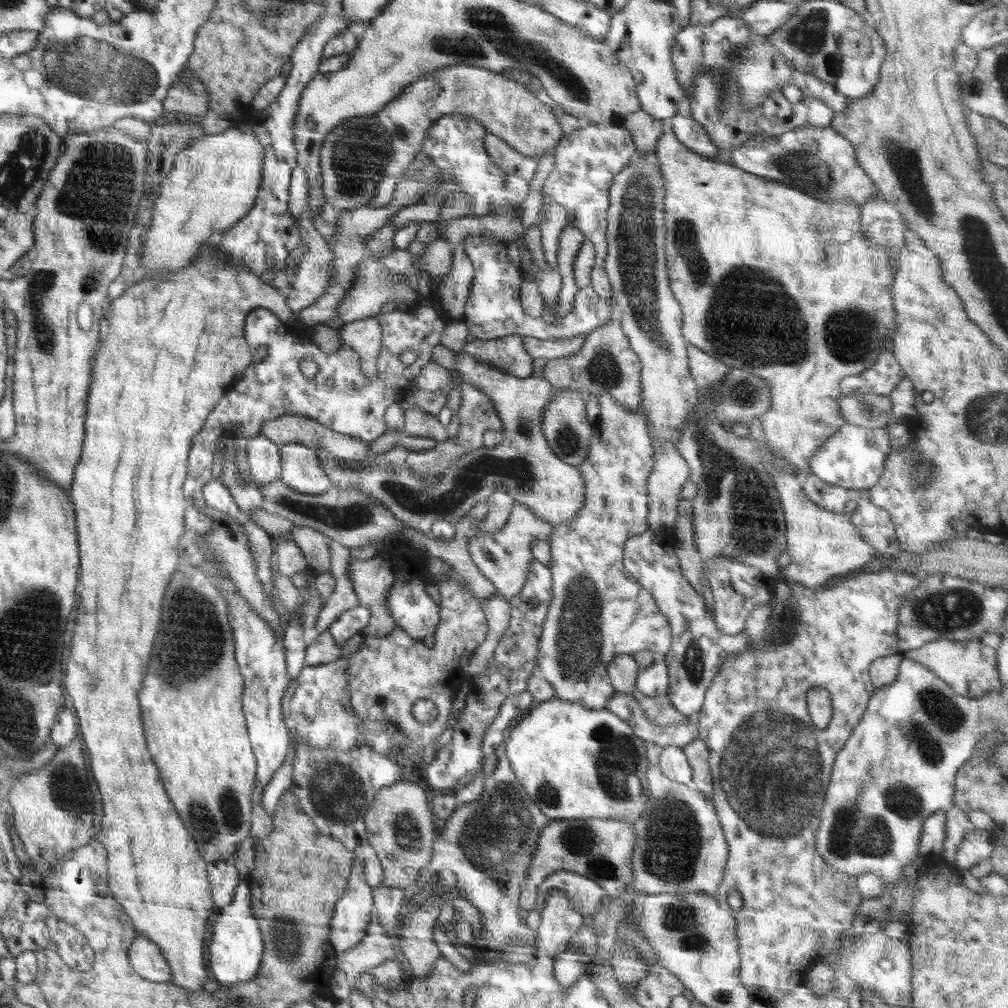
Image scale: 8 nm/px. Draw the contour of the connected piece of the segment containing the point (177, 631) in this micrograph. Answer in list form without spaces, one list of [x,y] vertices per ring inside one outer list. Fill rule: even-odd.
[[[180,562],[175,573],[165,590],[162,603],[162,622],[158,627],[158,636],[154,639],[151,650],[152,672],[148,673],[148,684],[139,690],[139,704],[144,704],[143,728],[148,728],[147,747],[152,748],[151,758],[158,767],[168,798],[172,801],[174,808],[178,811],[183,825],[188,829],[195,846],[196,852],[207,862],[227,861],[230,854],[234,854],[239,844],[249,836],[251,829],[252,801],[251,794],[256,780],[257,760],[255,759],[247,724],[242,710],[243,676],[241,675],[237,660],[235,659],[235,642],[233,632],[229,625],[228,606],[223,596],[216,590],[211,578],[200,570],[188,564]]]

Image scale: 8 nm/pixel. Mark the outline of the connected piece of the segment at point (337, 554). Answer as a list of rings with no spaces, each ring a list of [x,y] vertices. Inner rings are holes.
[[[615,316],[589,333],[572,338],[540,340],[524,337],[524,348],[537,363],[535,372],[526,378],[504,374],[466,353],[463,349],[469,333],[466,322],[448,320],[440,336],[440,345],[433,348],[432,361],[425,364],[412,379],[405,400],[399,404],[394,402],[386,409],[386,432],[396,430],[404,435],[398,446],[389,452],[373,455],[370,444],[333,432],[318,425],[315,420],[300,415],[283,416],[264,423],[260,435],[271,442],[279,446],[299,443],[314,450],[323,470],[333,480],[334,487],[321,494],[308,495],[290,489],[278,479],[260,486],[258,490],[264,498],[265,510],[278,513],[278,516],[291,520],[296,526],[317,528],[330,538],[330,572],[334,577],[335,587],[320,609],[319,617],[313,626],[314,630],[320,633],[330,631],[331,624],[335,623],[343,612],[358,606],[368,607],[371,612],[369,623],[363,628],[364,634],[383,637],[395,627],[390,609],[386,606],[387,594],[395,579],[395,573],[390,566],[392,562],[375,556],[384,543],[399,541],[396,545],[401,548],[406,548],[411,543],[415,548],[424,550],[430,557],[428,570],[436,580],[454,579],[463,589],[477,597],[485,612],[488,630],[483,643],[475,648],[469,663],[463,668],[463,678],[470,681],[488,670],[500,637],[504,636],[504,631],[508,628],[512,609],[509,599],[523,589],[528,568],[535,561],[531,544],[534,541],[547,542],[555,525],[574,520],[577,512],[584,508],[586,484],[577,467],[588,458],[593,429],[593,424],[587,419],[587,401],[584,394],[592,393],[600,397],[606,391],[618,404],[635,409],[641,406],[642,388],[641,362],[630,348],[621,322]],[[444,405],[453,411],[452,420],[446,428],[440,424],[437,417]],[[350,460],[363,460],[365,465],[349,468],[347,461]],[[444,463],[452,463],[452,468],[444,470],[444,474],[440,474],[435,483],[426,486],[423,471]],[[494,486],[504,488],[516,504],[506,524],[499,531],[477,534],[477,526],[482,528],[481,523],[488,515],[485,498],[492,494]],[[436,520],[450,520],[455,525],[455,535],[446,543],[437,541],[430,533]],[[348,547],[358,547],[361,560],[353,559]]]

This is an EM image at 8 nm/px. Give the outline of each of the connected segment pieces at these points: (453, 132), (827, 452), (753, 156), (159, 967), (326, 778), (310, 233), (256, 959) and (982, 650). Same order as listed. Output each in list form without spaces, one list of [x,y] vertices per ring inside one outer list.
[[[455,112],[440,117],[428,130],[428,136],[422,143],[421,150],[424,151],[430,158],[432,164],[443,169],[452,176],[452,180],[456,181],[463,192],[471,196],[471,209],[475,214],[490,214],[494,211],[499,211],[506,215],[506,220],[520,220],[522,223],[522,202],[528,196],[528,182],[520,177],[510,176],[503,170],[500,170],[494,161],[488,156],[485,149],[485,134],[487,130],[473,116],[466,116]]]
[[[846,424],[836,430],[808,460],[812,475],[828,484],[850,489],[872,489],[885,468],[886,455],[890,453],[890,440],[884,428],[862,428]]]
[[[808,124],[765,140],[754,137],[732,149],[731,159],[733,165],[750,174],[777,180],[825,203],[856,203],[860,210],[872,197],[881,196],[874,181],[857,163],[853,144],[831,126]]]
[[[140,936],[140,940],[136,940],[136,944],[132,944],[130,950],[132,950],[130,962],[139,976],[152,983],[164,983],[172,980],[172,970],[163,957],[162,949],[158,948],[154,942]]]
[[[305,742],[297,744],[288,792],[298,797],[303,811],[322,834],[336,838],[354,855],[360,856],[365,866],[366,882],[372,889],[383,881],[383,868],[375,850],[369,845],[363,818],[376,793],[401,779],[404,779],[403,766],[365,744],[347,752],[311,748]]]
[[[308,214],[301,216],[299,222],[295,222],[295,224],[299,228],[301,240],[307,244],[307,251],[300,257],[292,286],[289,286],[289,289],[286,291],[286,304],[290,307],[293,314],[297,316],[301,310],[304,310],[310,304],[314,304],[330,286],[335,273],[335,268],[333,267],[335,254],[325,238],[322,238],[322,235],[315,230]]]
[[[241,880],[237,884],[232,903],[219,910],[214,922],[212,944],[208,948],[210,970],[214,978],[224,986],[254,981],[256,973],[260,971],[264,946],[260,930],[258,930],[258,922],[252,914],[251,890],[248,886],[246,880]]]
[[[936,639],[928,644],[923,644],[920,648],[907,651],[904,656],[928,667],[960,696],[981,698],[987,692],[1001,690],[1002,684],[999,681],[997,669],[997,652],[976,639],[968,641]]]

